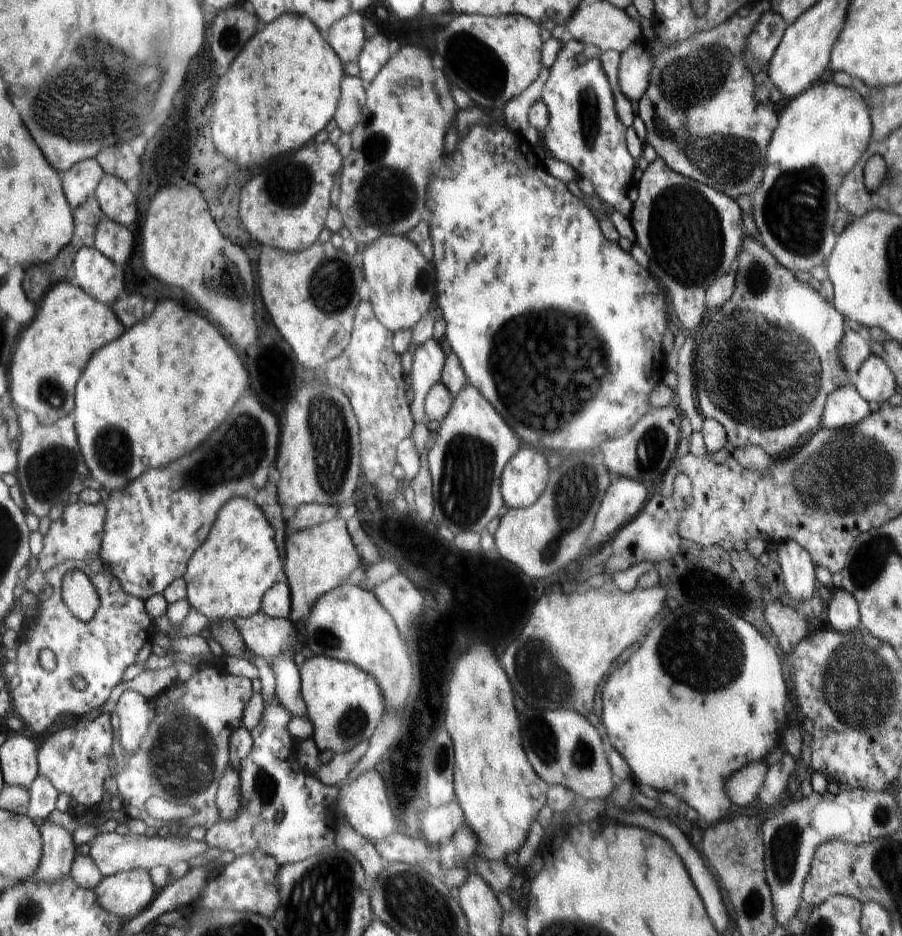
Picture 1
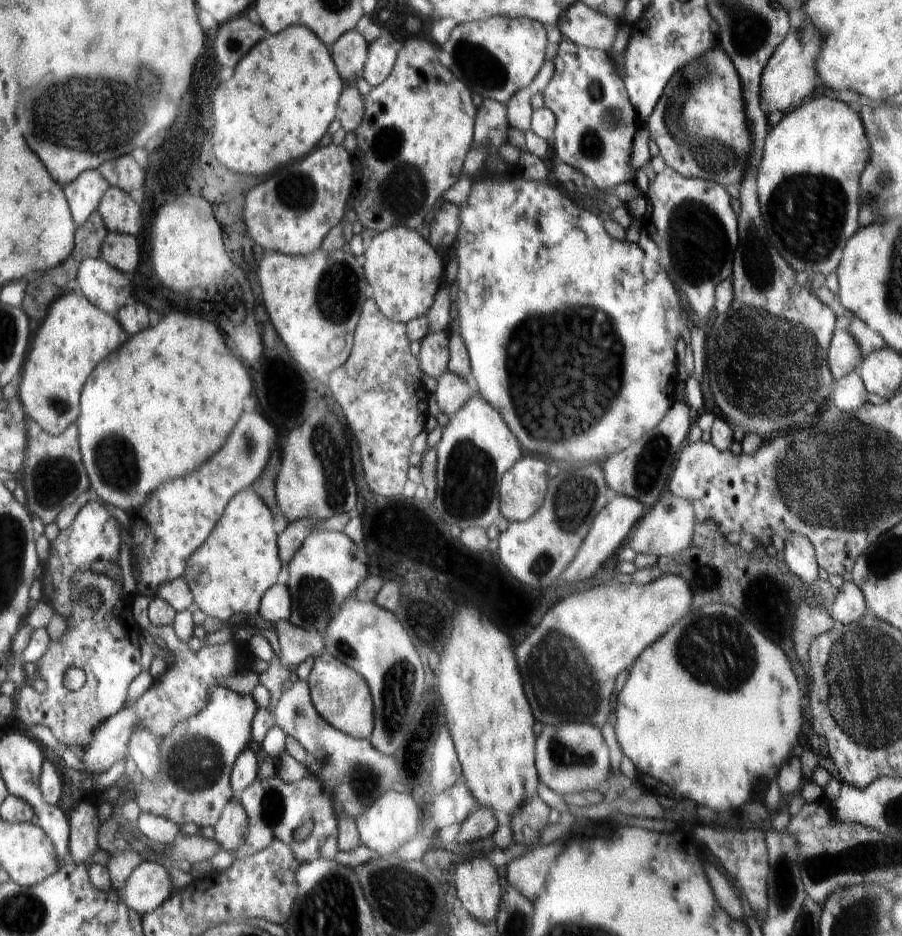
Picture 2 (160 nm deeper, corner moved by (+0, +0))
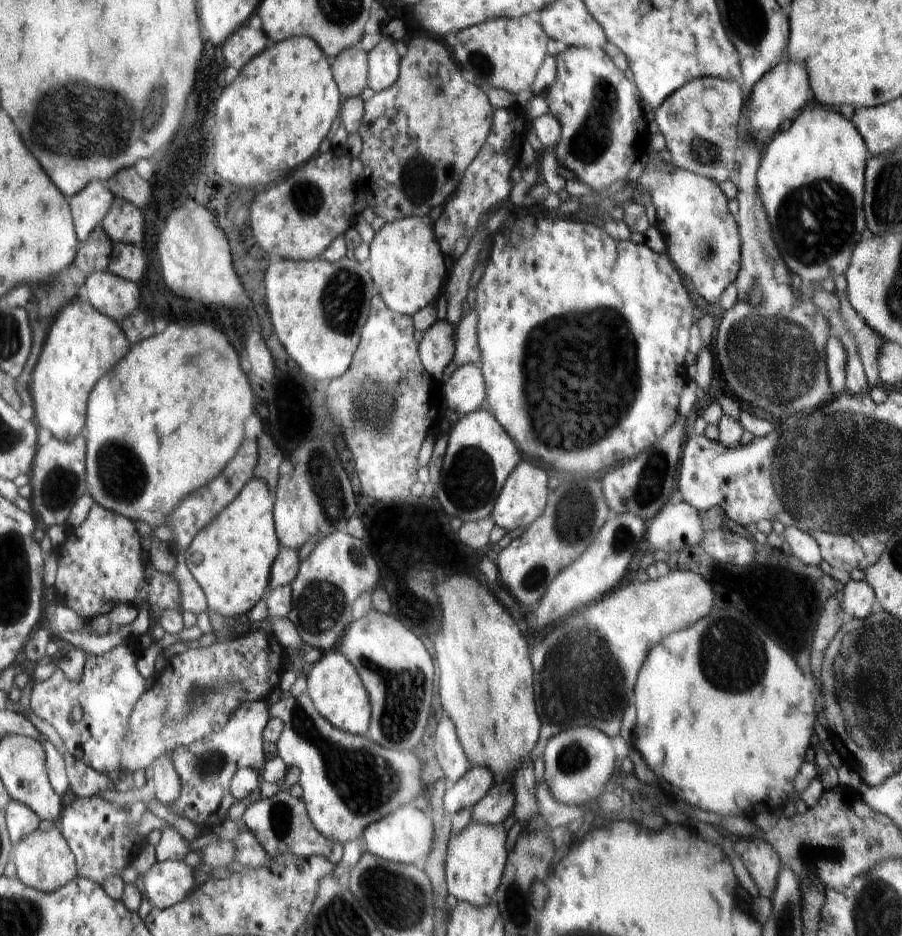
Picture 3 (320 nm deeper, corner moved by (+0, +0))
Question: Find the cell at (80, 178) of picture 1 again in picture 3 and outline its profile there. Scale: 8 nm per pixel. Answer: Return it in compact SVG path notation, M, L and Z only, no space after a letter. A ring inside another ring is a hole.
M92 181L82 192L72 197L71 212L75 216L75 229L81 241L86 242L94 233L95 228L102 224L114 200L114 194L98 181Z

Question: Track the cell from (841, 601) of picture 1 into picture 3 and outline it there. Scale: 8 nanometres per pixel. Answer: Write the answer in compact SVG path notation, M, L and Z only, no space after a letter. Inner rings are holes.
M853 581L845 584L842 606L844 614L861 620L867 617L877 606L873 588L866 581Z

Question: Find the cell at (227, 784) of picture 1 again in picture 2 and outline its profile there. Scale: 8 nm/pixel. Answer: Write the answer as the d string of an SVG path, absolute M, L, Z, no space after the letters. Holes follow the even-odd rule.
M234 797L228 800L223 815L214 824L214 840L222 850L234 852L242 846L244 836L248 832L248 820L244 808L238 799Z

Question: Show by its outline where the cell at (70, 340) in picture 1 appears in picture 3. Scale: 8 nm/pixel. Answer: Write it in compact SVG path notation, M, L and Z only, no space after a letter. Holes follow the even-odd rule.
M78 298L66 303L51 324L38 362L30 375L34 422L37 427L49 430L60 441L75 440L76 436L83 434L86 428L87 404L95 384L128 354L128 350L130 344L126 338L122 338L118 322L112 322L111 317L94 308L86 299Z

